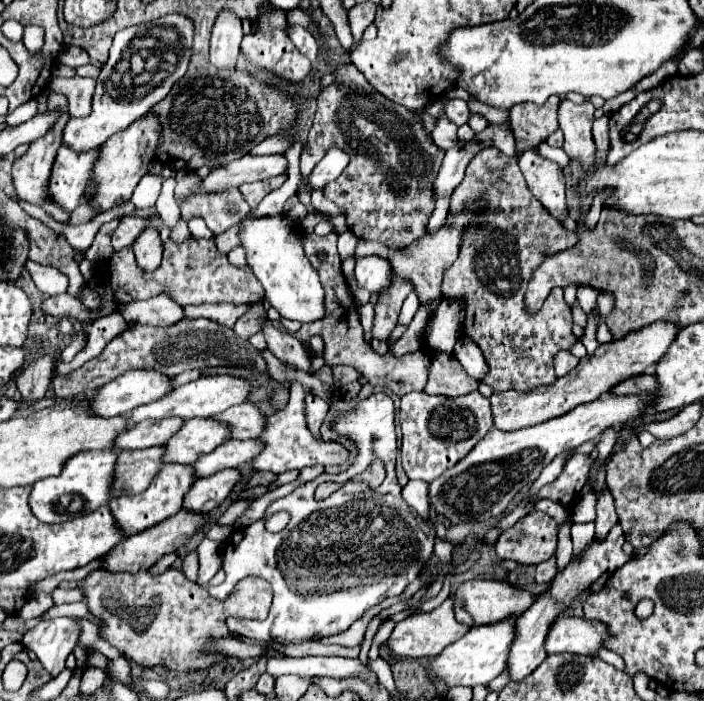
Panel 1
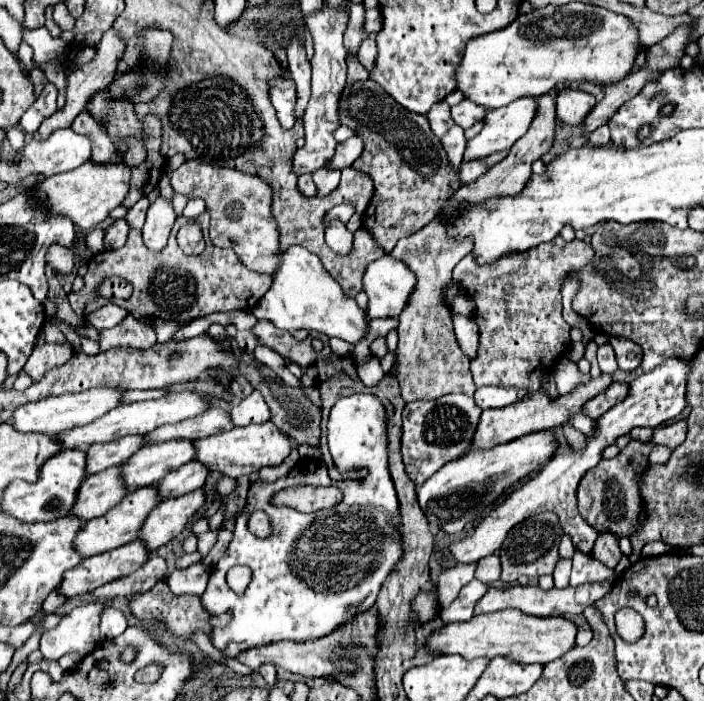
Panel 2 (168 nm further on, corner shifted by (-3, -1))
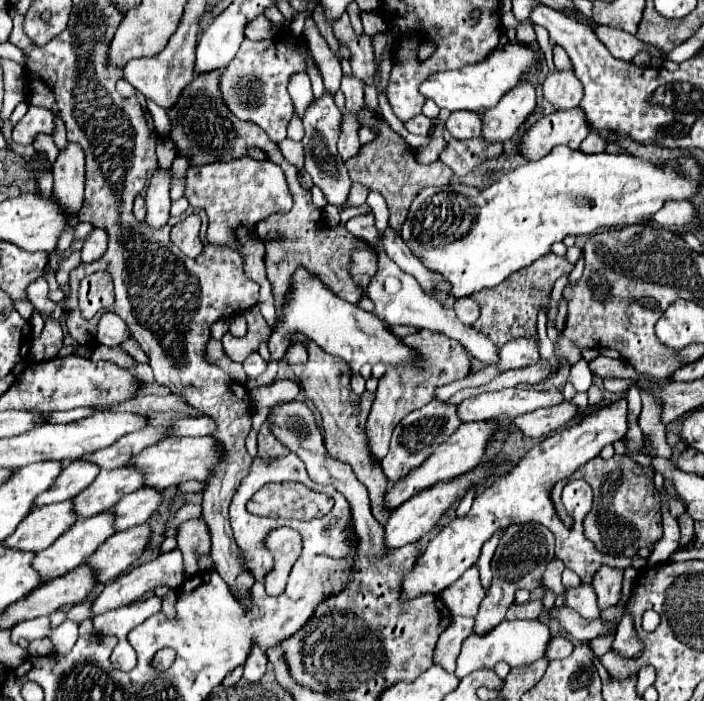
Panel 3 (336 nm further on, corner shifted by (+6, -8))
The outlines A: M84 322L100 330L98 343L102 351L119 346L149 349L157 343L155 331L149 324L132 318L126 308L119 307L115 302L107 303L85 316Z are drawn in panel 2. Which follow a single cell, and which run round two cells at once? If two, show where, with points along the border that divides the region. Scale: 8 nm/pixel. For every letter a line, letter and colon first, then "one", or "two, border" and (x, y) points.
A: two, border (129, 316), (127, 315), (115, 326), (100, 330)

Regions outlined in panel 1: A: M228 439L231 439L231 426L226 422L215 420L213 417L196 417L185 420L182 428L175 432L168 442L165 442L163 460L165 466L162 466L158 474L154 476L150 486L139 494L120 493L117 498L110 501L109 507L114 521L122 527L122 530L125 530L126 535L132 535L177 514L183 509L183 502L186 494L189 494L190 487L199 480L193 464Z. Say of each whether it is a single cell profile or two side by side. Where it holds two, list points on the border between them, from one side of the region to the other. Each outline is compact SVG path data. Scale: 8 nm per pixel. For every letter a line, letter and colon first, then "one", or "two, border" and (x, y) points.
A: two, border (165, 463), (173, 462), (192, 465)

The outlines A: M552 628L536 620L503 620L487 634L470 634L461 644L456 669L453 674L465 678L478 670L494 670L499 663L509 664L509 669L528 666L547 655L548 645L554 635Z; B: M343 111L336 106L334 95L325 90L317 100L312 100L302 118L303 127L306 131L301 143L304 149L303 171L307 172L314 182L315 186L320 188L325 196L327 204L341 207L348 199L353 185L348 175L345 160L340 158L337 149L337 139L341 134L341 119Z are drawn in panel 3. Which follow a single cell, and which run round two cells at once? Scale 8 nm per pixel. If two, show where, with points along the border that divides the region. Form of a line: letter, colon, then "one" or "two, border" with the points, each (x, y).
A: one
B: one

